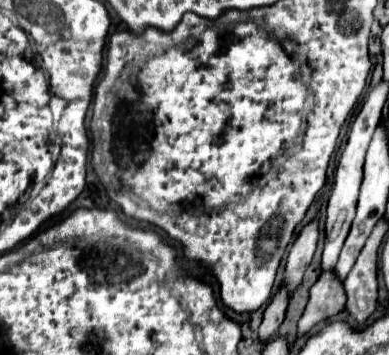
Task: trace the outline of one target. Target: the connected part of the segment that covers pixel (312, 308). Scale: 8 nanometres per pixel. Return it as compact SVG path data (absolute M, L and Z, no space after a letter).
M335 269L325 271L317 283L311 287L311 299L305 307L303 317L299 319L299 329L297 333L303 335L307 333L317 321L327 319L337 315L345 307L345 285L343 281L335 275Z

